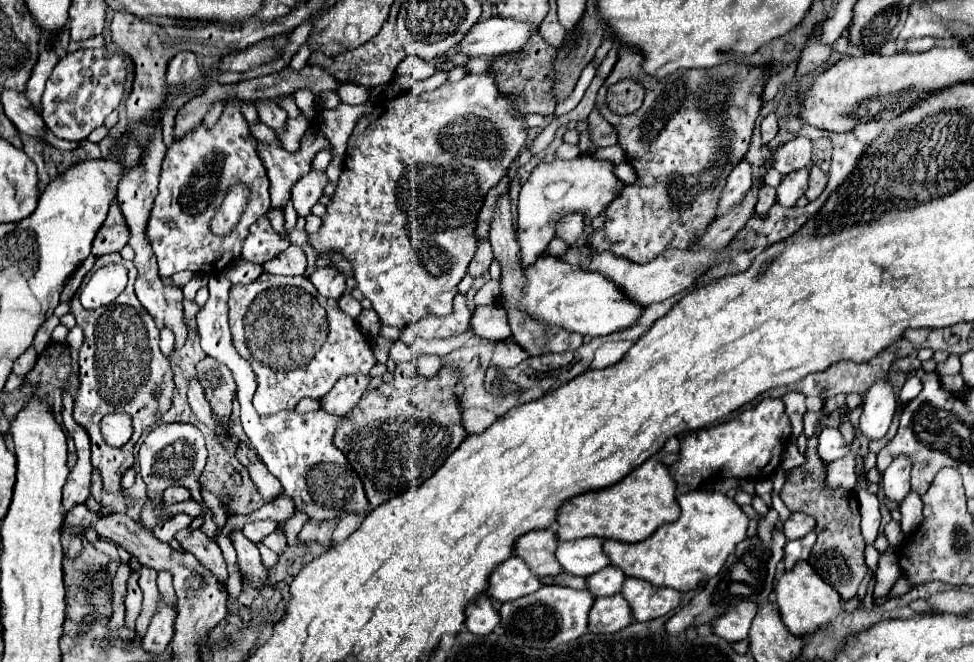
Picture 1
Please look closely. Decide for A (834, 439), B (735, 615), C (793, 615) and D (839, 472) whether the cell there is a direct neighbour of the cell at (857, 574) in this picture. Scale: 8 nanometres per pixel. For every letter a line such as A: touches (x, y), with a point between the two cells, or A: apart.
A: touches (817, 448)
B: apart
C: touches (825, 581)
D: touches (834, 488)

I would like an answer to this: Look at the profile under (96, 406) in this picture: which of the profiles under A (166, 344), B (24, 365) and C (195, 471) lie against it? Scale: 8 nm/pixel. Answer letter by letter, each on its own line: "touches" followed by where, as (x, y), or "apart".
A: touches (159, 347)
B: apart
C: touches (136, 452)

